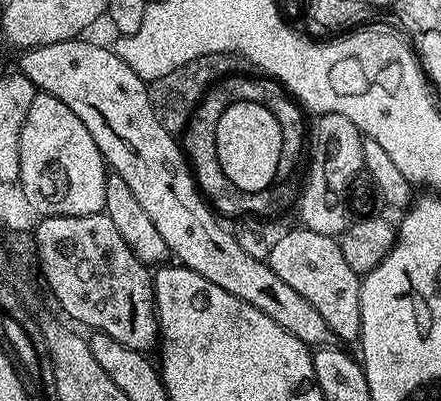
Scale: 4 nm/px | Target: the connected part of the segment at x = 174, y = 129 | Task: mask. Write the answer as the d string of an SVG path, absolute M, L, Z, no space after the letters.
M210 52L175 68L149 84L148 94L155 118L163 129L173 135L179 134L187 125L197 103L209 86L216 84L221 77L246 75L253 70L252 61L236 52Z

